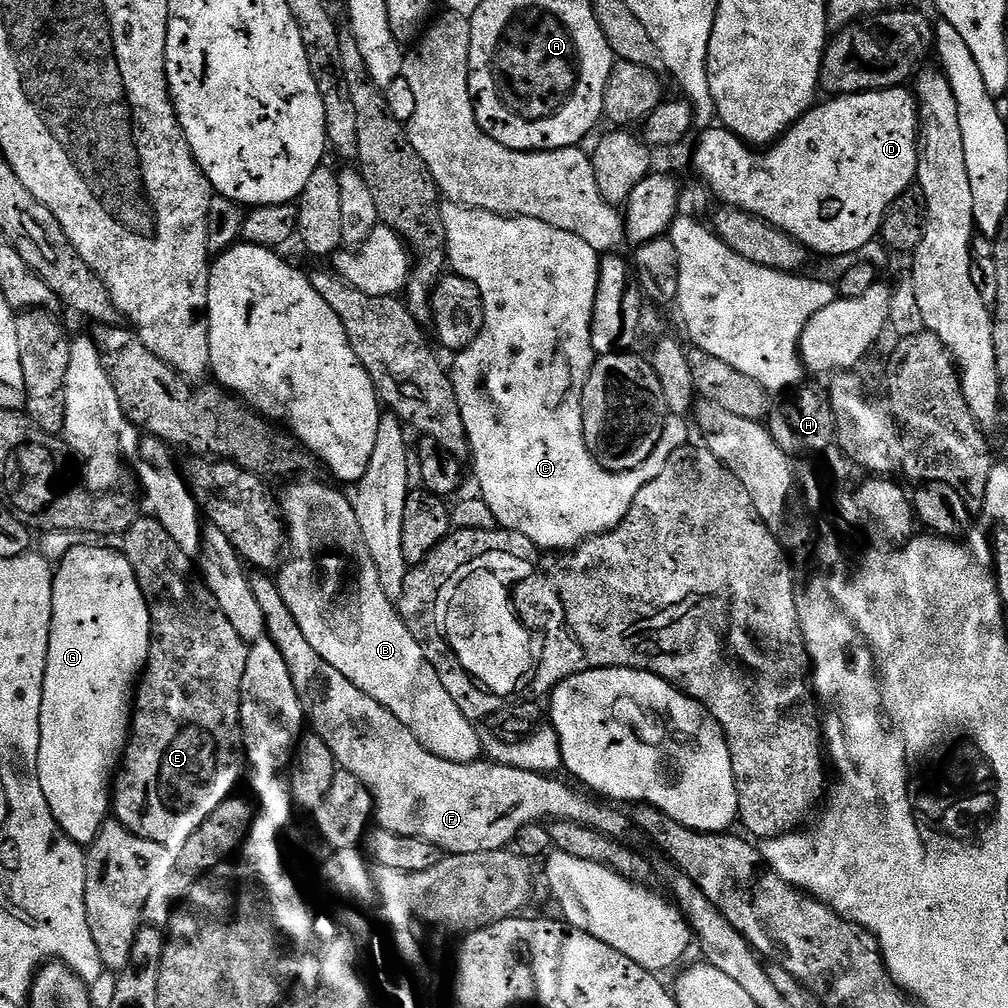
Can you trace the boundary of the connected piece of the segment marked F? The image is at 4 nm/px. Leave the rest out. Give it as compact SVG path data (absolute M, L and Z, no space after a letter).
M256 570L251 573L250 579L254 598L258 598L258 606L262 606L262 614L266 618L267 639L272 640L278 646L282 658L286 658L294 690L302 702L310 728L312 724L311 731L320 736L326 746L330 746L330 754L334 754L337 765L343 771L354 774L354 778L358 778L358 782L366 786L366 790L372 795L374 820L379 827L394 830L394 834L406 834L410 838L434 842L434 846L441 848L445 854L454 856L507 849L515 841L522 826L553 820L573 820L617 842L625 839L624 835L630 829L629 817L625 813L623 816L619 807L601 802L577 790L571 783L563 784L552 776L543 776L540 773L543 771L540 770L522 770L509 764L489 762L484 758L470 764L459 764L446 758L438 758L438 754L430 754L430 750L426 750L422 742L414 738L412 731L398 722L398 718L394 718L390 710L386 710L386 706L370 698L370 694L358 690L358 686L354 686L350 678L338 674L338 670L334 670L334 666L330 666L330 662L323 660L318 650L314 650L310 642L306 642L306 634L302 634L294 614L290 614L290 606L282 602L280 585L271 575Z

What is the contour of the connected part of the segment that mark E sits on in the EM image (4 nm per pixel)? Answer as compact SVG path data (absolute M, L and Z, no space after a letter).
M141 518L126 530L122 537L122 551L134 574L138 578L138 586L146 598L146 606L150 610L152 619L152 641L148 651L148 663L138 681L138 687L134 693L134 707L132 710L132 727L128 738L128 746L124 750L124 758L118 769L118 775L114 780L114 816L120 821L126 830L130 830L138 838L146 838L158 846L166 846L171 852L179 852L182 846L186 846L186 841L190 839L190 834L222 806L229 796L237 791L236 783L242 780L246 772L246 753L244 751L244 727L240 721L240 691L242 690L242 674L246 674L246 658L250 645L230 626L230 621L226 619L226 614L222 614L222 606L218 606L218 598L208 589L204 583L203 576L200 575L197 567L191 558L174 542L170 534L166 534L166 526L154 518Z

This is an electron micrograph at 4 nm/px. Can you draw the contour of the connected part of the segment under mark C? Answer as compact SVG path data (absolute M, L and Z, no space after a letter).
M448 202L442 207L442 222L448 243L447 267L455 275L466 278L474 282L474 286L478 286L478 294L482 298L484 307L484 325L478 338L474 338L474 342L470 342L470 346L466 346L461 352L455 353L453 360L456 361L453 362L452 368L450 364L454 394L458 398L458 410L462 410L462 422L466 426L468 435L470 472L471 475L472 472L476 475L476 480L480 483L479 495L483 497L487 506L490 506L499 527L530 538L530 542L534 542L541 550L571 550L578 547L583 540L590 539L591 536L617 528L626 518L634 498L638 498L638 490L642 490L646 482L654 482L654 478L662 474L670 454L674 454L674 450L683 448L689 443L690 436L688 436L689 421L683 416L669 415L664 421L662 438L658 438L658 446L654 446L654 454L650 454L650 458L646 458L642 466L634 466L634 470L625 472L606 470L592 457L586 446L584 419L582 418L582 390L586 386L586 378L593 364L598 359L596 353L592 351L592 315L598 294L601 253L596 252L594 246L590 246L590 242L582 242L578 234L570 234L566 230L554 230L554 226L546 226L546 222L538 222L534 218L525 216L499 216L486 210L467 208L461 204Z

